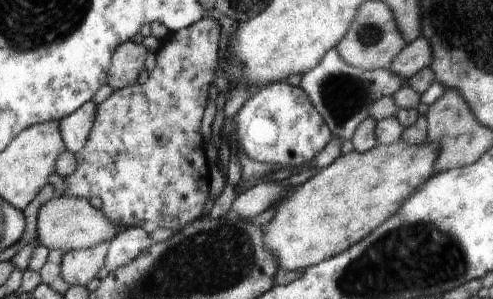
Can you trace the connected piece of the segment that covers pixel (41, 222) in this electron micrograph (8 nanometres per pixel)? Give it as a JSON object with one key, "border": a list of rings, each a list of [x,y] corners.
{"border":[[[66,195],[56,200],[46,202],[38,210],[36,218],[37,240],[46,246],[48,250],[60,250],[61,252],[91,249],[102,242],[109,242],[118,233],[116,226],[107,217],[104,209],[96,209],[89,199],[81,199]]]}

